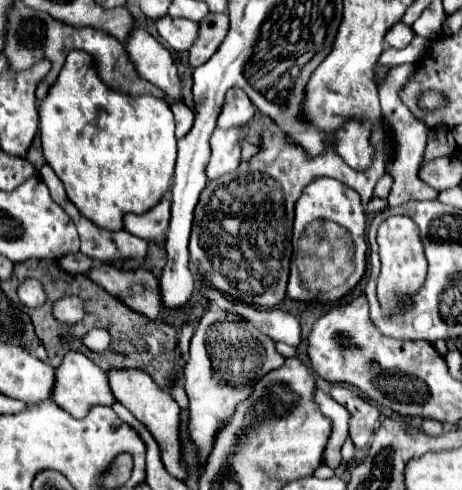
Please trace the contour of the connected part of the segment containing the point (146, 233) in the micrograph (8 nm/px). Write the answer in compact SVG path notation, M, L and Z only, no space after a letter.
M165 195L151 211L145 211L143 215L127 213L123 217L123 229L129 231L131 235L163 245L169 227L169 209L171 209L171 199L169 195Z

